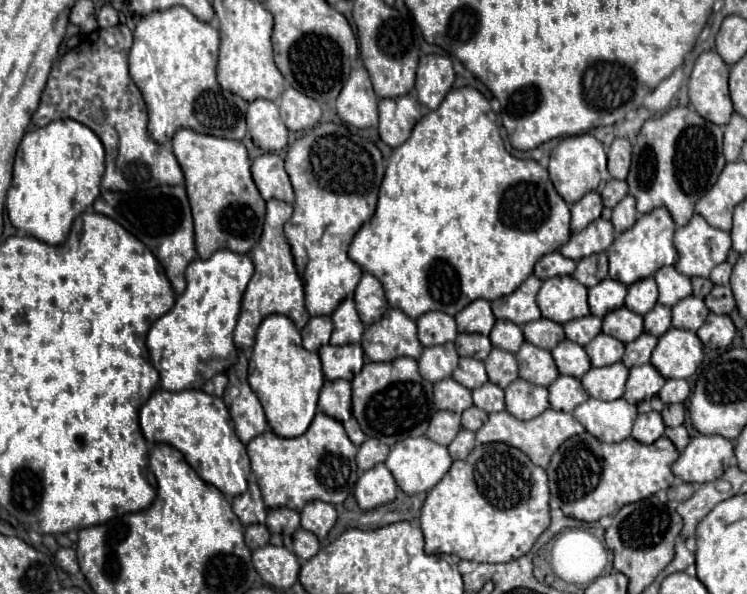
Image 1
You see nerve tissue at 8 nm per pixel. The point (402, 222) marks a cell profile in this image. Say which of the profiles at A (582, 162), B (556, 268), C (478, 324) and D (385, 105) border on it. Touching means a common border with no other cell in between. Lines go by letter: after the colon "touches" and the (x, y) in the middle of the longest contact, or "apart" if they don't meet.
A: touches (555, 188)
B: touches (543, 256)
C: touches (471, 302)
D: touches (411, 131)

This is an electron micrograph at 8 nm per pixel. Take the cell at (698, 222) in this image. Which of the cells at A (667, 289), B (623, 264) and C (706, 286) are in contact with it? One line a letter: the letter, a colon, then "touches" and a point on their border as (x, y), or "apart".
A: touches (681, 272)
B: touches (675, 246)
C: touches (700, 276)

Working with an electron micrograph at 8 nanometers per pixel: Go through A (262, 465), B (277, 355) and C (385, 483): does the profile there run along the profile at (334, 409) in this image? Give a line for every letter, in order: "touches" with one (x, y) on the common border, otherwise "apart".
A: touches (329, 415)
B: touches (318, 394)
C: apart

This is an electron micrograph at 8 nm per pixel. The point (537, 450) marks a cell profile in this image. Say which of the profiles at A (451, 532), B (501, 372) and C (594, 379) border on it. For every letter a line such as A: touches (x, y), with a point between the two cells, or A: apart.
A: touches (514, 447)
B: apart
C: apart

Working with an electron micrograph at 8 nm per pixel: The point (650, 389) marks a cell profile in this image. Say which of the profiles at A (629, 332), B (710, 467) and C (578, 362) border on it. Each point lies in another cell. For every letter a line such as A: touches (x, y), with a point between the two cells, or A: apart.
A: apart
B: apart
C: apart

